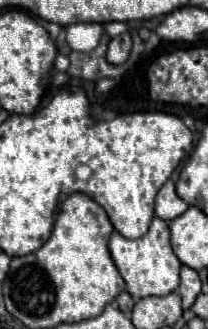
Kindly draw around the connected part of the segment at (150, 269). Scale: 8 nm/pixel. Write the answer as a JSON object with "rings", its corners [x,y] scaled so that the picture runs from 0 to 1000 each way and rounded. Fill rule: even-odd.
{"rings":[[[745,660],[707,714],[688,714],[668,726],[611,726],[582,708],[543,702],[534,733],[524,733],[524,763],[534,763],[534,781],[543,781],[582,842],[611,860],[611,884],[649,909],[688,909],[688,903],[726,903],[726,897],[813,897],[813,891],[851,884],[870,793],[822,757],[803,672]]]}

